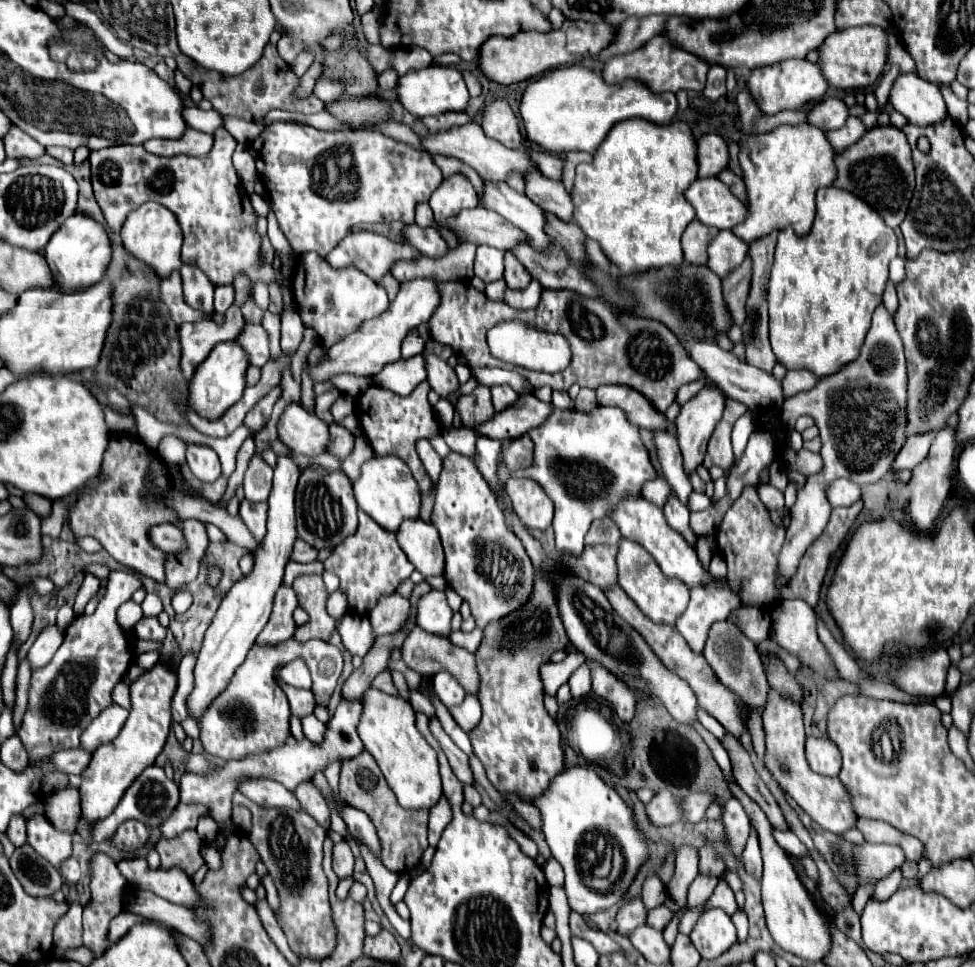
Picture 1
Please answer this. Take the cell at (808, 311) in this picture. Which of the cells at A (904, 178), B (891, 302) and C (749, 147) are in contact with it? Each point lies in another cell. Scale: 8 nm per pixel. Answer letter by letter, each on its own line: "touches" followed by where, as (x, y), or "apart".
A: touches (865, 202)
B: touches (883, 291)
C: touches (813, 217)

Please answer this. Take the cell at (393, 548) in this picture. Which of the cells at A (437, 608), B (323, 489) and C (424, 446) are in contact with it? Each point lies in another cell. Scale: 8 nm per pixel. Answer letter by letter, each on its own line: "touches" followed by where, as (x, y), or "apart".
A: apart
B: touches (350, 534)
C: apart

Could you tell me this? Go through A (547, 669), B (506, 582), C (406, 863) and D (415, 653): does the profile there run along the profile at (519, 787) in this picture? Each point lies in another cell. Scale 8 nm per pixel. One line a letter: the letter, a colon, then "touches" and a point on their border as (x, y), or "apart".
A: touches (540, 678)
B: touches (519, 607)
C: apart
D: touches (478, 675)

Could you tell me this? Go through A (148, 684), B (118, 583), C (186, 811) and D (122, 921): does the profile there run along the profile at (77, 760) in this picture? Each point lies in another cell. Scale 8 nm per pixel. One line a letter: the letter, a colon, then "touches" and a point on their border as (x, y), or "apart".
A: touches (88, 764)
B: touches (60, 750)
C: apart
D: apart

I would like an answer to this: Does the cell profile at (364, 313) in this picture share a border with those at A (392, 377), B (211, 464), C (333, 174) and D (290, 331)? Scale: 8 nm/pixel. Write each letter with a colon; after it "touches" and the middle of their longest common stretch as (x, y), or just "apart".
A: apart
B: apart
C: touches (313, 252)
D: touches (301, 319)

